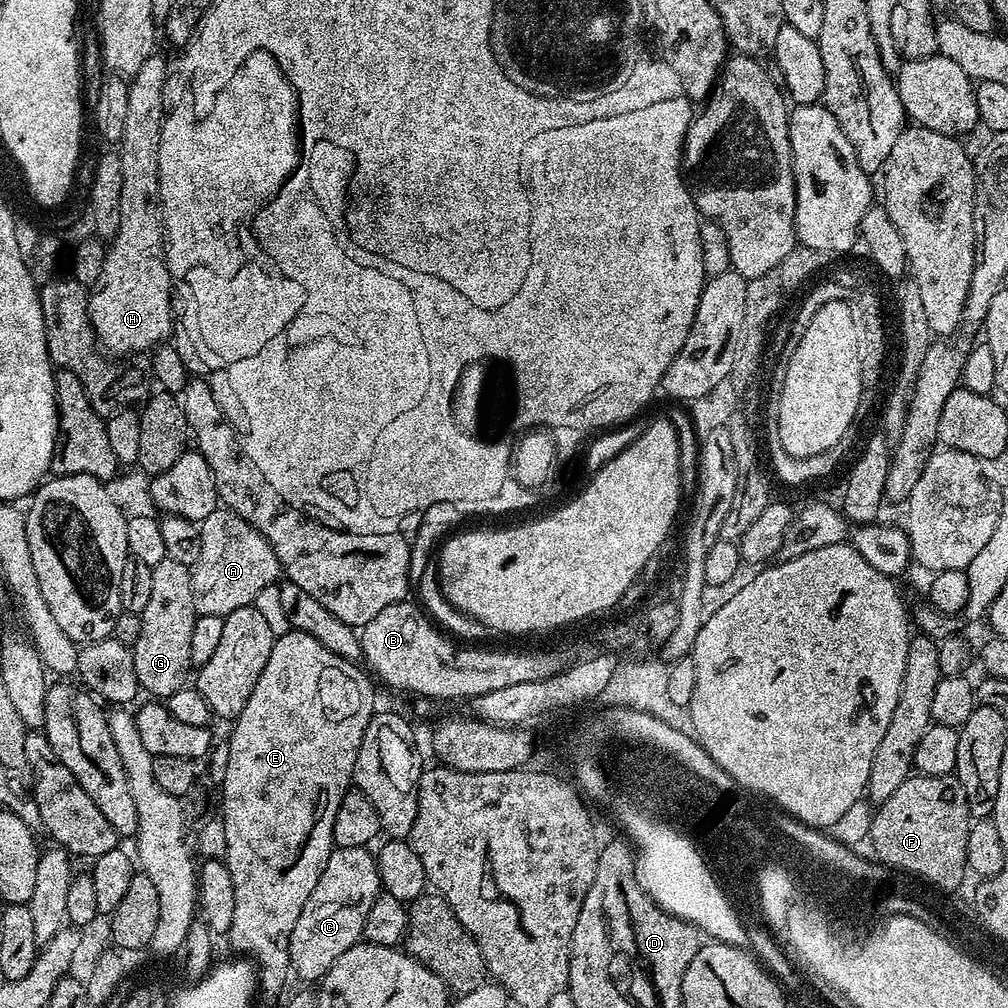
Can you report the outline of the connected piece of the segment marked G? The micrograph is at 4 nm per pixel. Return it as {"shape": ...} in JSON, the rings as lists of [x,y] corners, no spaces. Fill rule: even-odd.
{"shape":[[[171,558],[158,562],[158,566],[152,568],[151,586],[146,610],[138,613],[142,631],[138,633],[138,642],[131,648],[134,674],[138,674],[141,689],[152,695],[149,697],[166,698],[186,687],[194,668],[190,658],[190,633],[194,630],[197,614],[191,567]]]}

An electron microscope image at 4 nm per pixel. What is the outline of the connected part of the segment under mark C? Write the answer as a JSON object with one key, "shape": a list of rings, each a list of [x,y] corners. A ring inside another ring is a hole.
{"shape":[[[333,847],[322,878],[310,890],[310,898],[306,898],[306,906],[302,906],[302,914],[298,914],[298,923],[290,934],[290,958],[295,975],[319,982],[341,954],[361,943],[366,914],[370,914],[370,906],[374,906],[382,891],[376,859],[368,848]]]}

